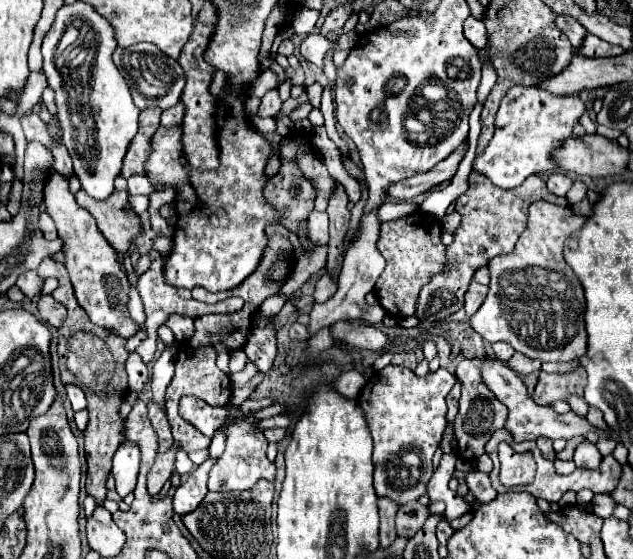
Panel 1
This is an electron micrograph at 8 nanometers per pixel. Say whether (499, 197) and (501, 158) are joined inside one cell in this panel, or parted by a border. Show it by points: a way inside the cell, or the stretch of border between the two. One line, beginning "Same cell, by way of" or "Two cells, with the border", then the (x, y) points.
Two cells, with the border (472, 171), (486, 176), (495, 186), (506, 189), (522, 185), (529, 176), (539, 175)

